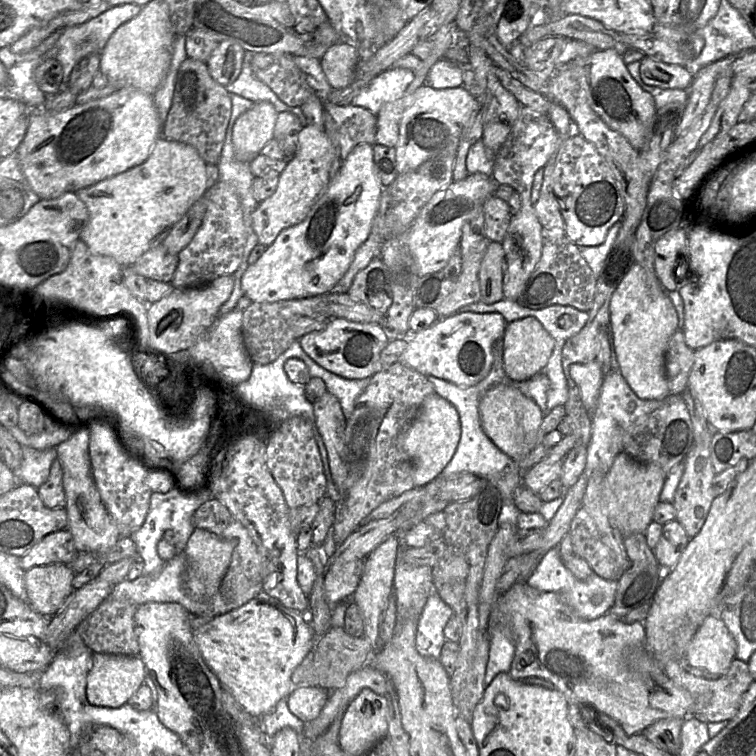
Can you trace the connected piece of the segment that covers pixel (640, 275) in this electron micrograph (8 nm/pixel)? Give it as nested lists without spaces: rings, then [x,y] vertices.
[[[638,263],[632,265],[612,294],[610,324],[620,372],[629,387],[642,400],[665,399],[670,394],[665,375],[665,352],[671,336],[678,328],[678,317],[668,292],[663,288],[656,274],[647,274]]]

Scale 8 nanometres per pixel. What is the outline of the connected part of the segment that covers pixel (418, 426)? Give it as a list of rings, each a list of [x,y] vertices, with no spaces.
[[[437,393],[425,397],[418,414],[405,429],[404,450],[413,465],[415,487],[422,487],[440,475],[452,459],[461,437],[458,411]]]

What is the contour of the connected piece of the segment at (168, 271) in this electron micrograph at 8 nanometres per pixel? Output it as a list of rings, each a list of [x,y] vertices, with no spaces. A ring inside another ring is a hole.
[[[158,245],[137,259],[132,267],[146,279],[171,283],[177,265],[178,256],[167,252],[163,245]]]

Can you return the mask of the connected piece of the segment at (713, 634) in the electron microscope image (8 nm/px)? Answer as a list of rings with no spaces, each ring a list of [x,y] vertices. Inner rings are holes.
[[[707,616],[685,650],[688,664],[710,674],[723,675],[731,666],[737,643],[725,623]]]

